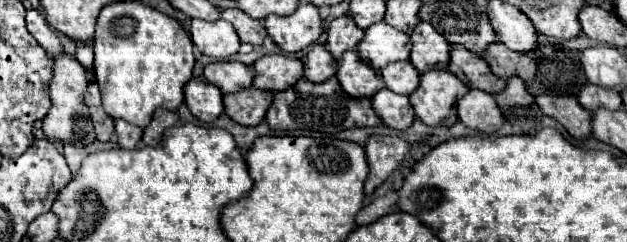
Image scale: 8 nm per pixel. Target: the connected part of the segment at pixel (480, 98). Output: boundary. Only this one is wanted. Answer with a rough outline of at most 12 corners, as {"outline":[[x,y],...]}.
{"outline":[[470,90],[458,100],[460,122],[496,132],[504,122],[496,98]]}

